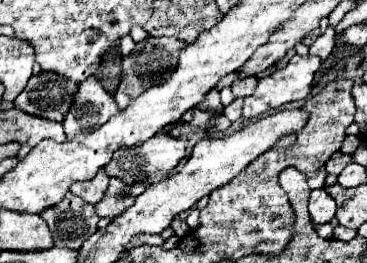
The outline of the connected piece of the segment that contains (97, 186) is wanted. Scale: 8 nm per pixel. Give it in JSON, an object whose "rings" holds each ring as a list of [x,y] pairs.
{"rings":[[[101,169],[93,179],[89,179],[89,181],[75,181],[73,185],[71,185],[71,193],[75,193],[75,195],[79,195],[81,199],[85,199],[87,203],[97,203],[97,201],[101,201],[101,197],[103,197],[103,193],[105,193],[105,189],[107,189],[107,181],[109,181],[109,177],[107,177],[107,173]]]}

